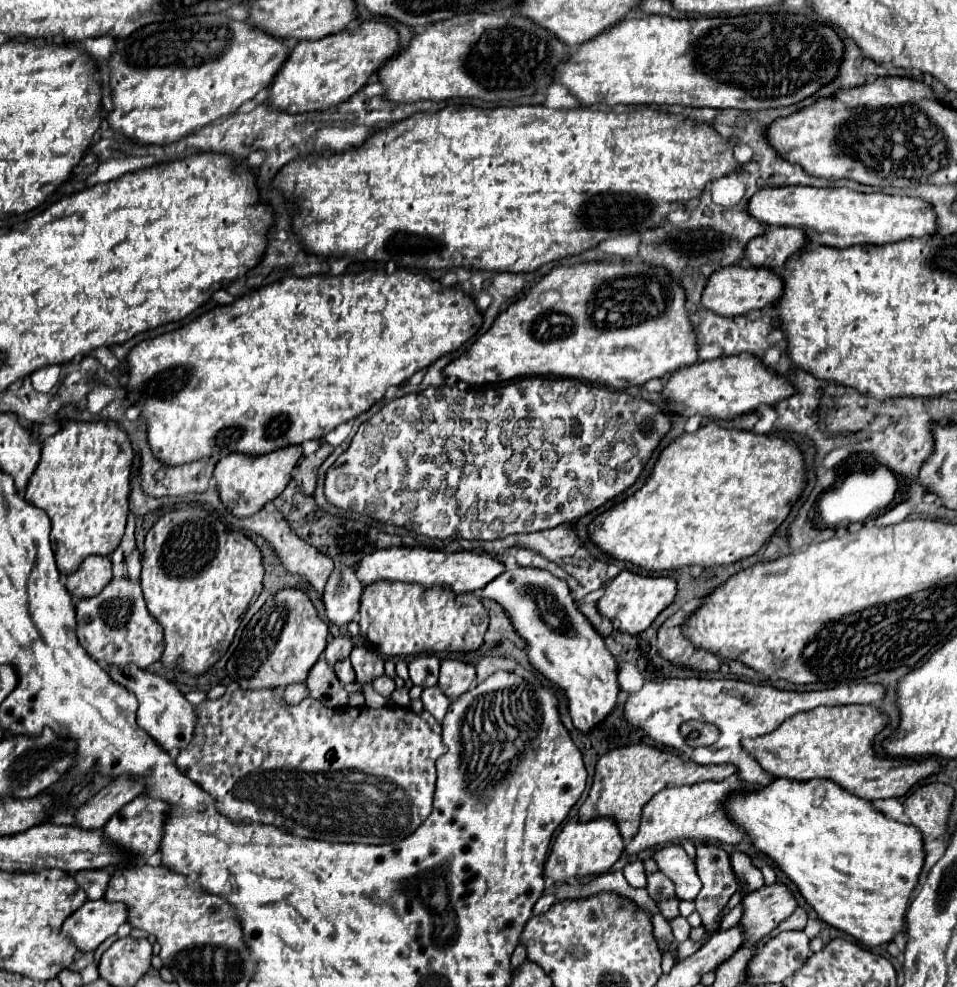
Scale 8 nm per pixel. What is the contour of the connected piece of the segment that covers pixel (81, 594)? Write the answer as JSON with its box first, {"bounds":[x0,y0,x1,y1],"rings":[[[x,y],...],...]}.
{"bounds":[67,555,113,601],"rings":[[[91,555],[83,561],[83,565],[67,577],[67,589],[73,601],[89,599],[99,595],[113,579],[111,559],[101,555]]]}

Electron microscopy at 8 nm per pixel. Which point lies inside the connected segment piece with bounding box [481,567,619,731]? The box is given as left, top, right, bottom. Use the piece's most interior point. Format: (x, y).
(563, 647)

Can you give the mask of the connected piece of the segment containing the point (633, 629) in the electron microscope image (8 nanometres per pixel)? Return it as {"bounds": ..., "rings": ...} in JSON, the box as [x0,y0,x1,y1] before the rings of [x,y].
{"bounds":[597,571,675,635],"rings":[[[621,571],[607,587],[603,597],[597,601],[597,609],[601,617],[617,623],[621,633],[637,635],[645,631],[653,619],[673,601],[675,597],[675,581],[669,577],[643,577],[631,571]]]}

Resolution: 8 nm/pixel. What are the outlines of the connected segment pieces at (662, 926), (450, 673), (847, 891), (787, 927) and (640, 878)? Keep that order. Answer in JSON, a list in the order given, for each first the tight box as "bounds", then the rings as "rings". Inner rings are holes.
[{"bounds":[652,914,674,945],"rings":[[[660,914],[654,915],[652,923],[654,926],[653,933],[657,941],[663,941],[667,945],[674,941],[671,927],[663,916]]]},{"bounds":[439,659,475,701],"rings":[[[443,659],[439,673],[439,689],[455,701],[463,693],[467,693],[475,683],[475,667],[457,659]]]},{"bounds":[725,779,925,947],"rings":[[[773,779],[773,783],[769,785],[763,785],[759,789],[745,789],[745,791],[739,791],[739,793],[729,793],[729,797],[725,799],[725,805],[727,809],[727,815],[729,819],[741,827],[753,847],[761,853],[765,853],[769,859],[773,859],[777,863],[777,867],[797,885],[799,893],[805,897],[805,901],[817,911],[819,919],[823,919],[827,925],[839,929],[839,931],[845,931],[849,933],[851,937],[855,937],[857,941],[861,941],[863,945],[869,945],[869,947],[875,947],[875,945],[881,945],[881,943],[889,943],[893,939],[895,933],[903,931],[903,917],[905,917],[905,907],[909,903],[909,895],[911,891],[915,889],[917,885],[917,879],[919,879],[919,873],[923,869],[923,861],[925,861],[925,853],[923,853],[923,837],[921,833],[913,827],[913,825],[905,825],[905,823],[897,823],[897,821],[891,821],[887,819],[883,813],[875,811],[871,807],[869,801],[857,797],[857,795],[851,795],[849,791],[841,789],[837,783],[829,781],[829,779],[811,779],[811,781],[791,781],[791,779]]]},{"bounds":[769,907,807,937],"rings":[[[799,907],[789,919],[785,919],[769,937],[773,937],[773,935],[777,935],[777,933],[781,933],[781,931],[795,931],[795,929],[805,929],[805,923],[807,923],[807,913]]]},{"bounds":[623,861,647,887],"rings":[[[643,861],[627,863],[623,873],[625,873],[625,879],[631,887],[645,887],[647,885],[647,873],[645,873],[645,867],[643,867]]]}]

